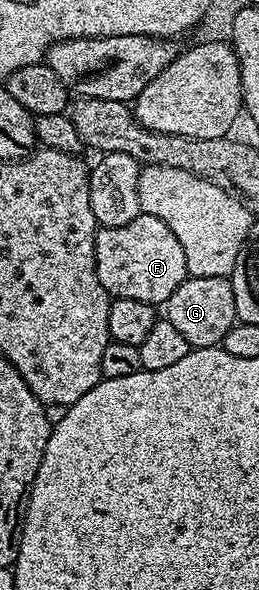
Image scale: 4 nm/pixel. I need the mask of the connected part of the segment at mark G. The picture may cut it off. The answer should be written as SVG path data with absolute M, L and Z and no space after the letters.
M191 275L168 297L164 305L164 318L172 321L184 341L193 349L196 347L217 347L224 341L228 329L238 322L236 293L227 277L196 277Z

